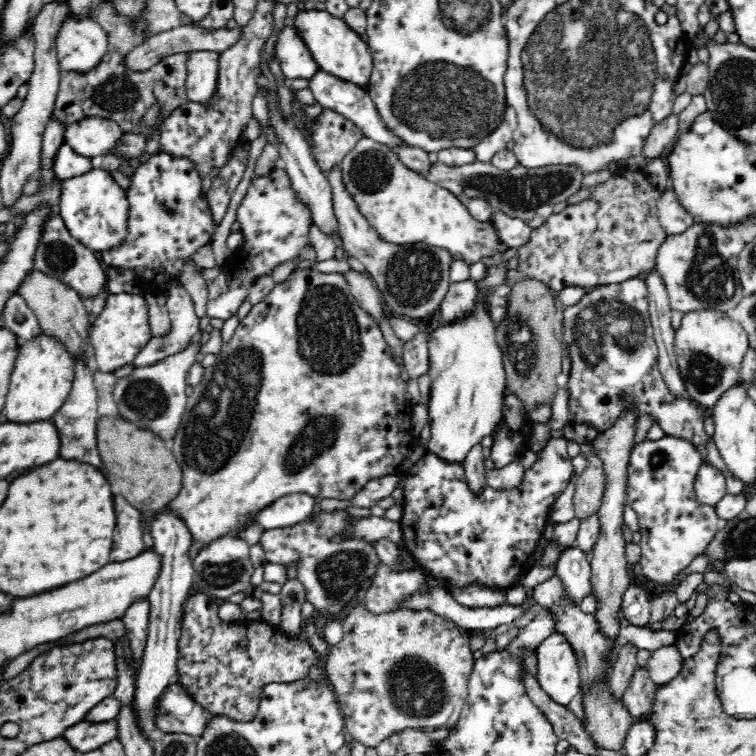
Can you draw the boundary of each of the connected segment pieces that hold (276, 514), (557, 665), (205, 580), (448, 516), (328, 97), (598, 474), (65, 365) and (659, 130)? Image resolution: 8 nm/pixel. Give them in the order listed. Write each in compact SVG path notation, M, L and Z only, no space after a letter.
M306 493L281 496L280 499L264 507L257 514L254 522L250 521L249 524L257 522L265 530L289 527L310 518L314 512L314 504L316 497Z
M562 634L544 639L535 650L536 675L540 687L556 704L568 707L581 686L578 659Z
M226 535L209 542L193 559L195 576L192 593L203 593L221 602L228 600L233 594L249 592L250 580L255 571L249 549L250 545L242 536Z
M564 437L549 440L537 461L526 471L525 479L518 488L494 490L486 484L480 494L474 494L469 489L462 464L450 464L434 453L425 452L402 473L404 494L399 520L402 529L401 545L412 555L416 568L422 569L424 574L446 581L450 593L468 584L505 591L520 584L524 574L528 574L536 565L534 553L550 520L549 512L566 490L574 473L572 457L566 452L566 444L568 440Z
M323 71L314 74L314 77L309 81L309 89L313 92L316 101L322 108L325 107L333 112L342 114L347 120L354 122L354 124L363 131L364 137L384 144L391 149L398 148L398 146L408 146L406 143L402 143L402 140L392 134L392 132L386 128L386 125L382 123L382 119L380 119L380 115L378 115L378 111L376 111L376 107L374 107L374 102L366 89L338 79L336 76L332 76L330 73Z
M590 455L587 460L588 465L578 475L574 491L574 514L578 519L592 516L597 512L606 488L602 459L598 455Z
M44 332L21 343L10 375L8 394L3 408L6 420L14 423L50 420L70 394L75 373L72 358L62 341Z
M673 112L664 121L660 121L654 125L641 151L648 161L658 157L664 158L666 154L665 149L674 140L677 140L679 122L678 115L676 115L676 112Z

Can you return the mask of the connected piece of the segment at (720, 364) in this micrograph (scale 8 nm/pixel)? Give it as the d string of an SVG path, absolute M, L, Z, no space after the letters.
M717 310L684 313L680 327L674 332L674 344L676 362L687 393L693 397L694 401L700 402L707 408L713 407L728 388L737 384L744 355L750 348L747 332L742 325L730 318L727 312Z

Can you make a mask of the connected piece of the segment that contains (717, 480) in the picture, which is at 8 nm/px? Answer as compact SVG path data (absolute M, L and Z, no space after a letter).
M704 461L693 484L697 501L714 507L721 498L727 495L725 480L726 477L722 471Z

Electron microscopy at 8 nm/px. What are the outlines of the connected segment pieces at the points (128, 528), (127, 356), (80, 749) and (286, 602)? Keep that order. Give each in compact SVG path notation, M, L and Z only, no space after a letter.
M114 496L116 528L110 563L122 563L139 556L145 549L142 542L142 513L122 496Z
M127 292L108 295L103 310L91 323L89 330L98 368L104 373L113 373L126 364L132 364L136 354L152 338L145 297Z
M115 719L101 723L80 721L69 726L63 737L70 743L79 754L93 751L100 748L118 736L118 729Z
M288 579L278 597L282 601L282 620L279 626L284 633L294 633L297 635L296 639L303 638L306 622L302 617L301 608L307 602L304 586L297 579Z

